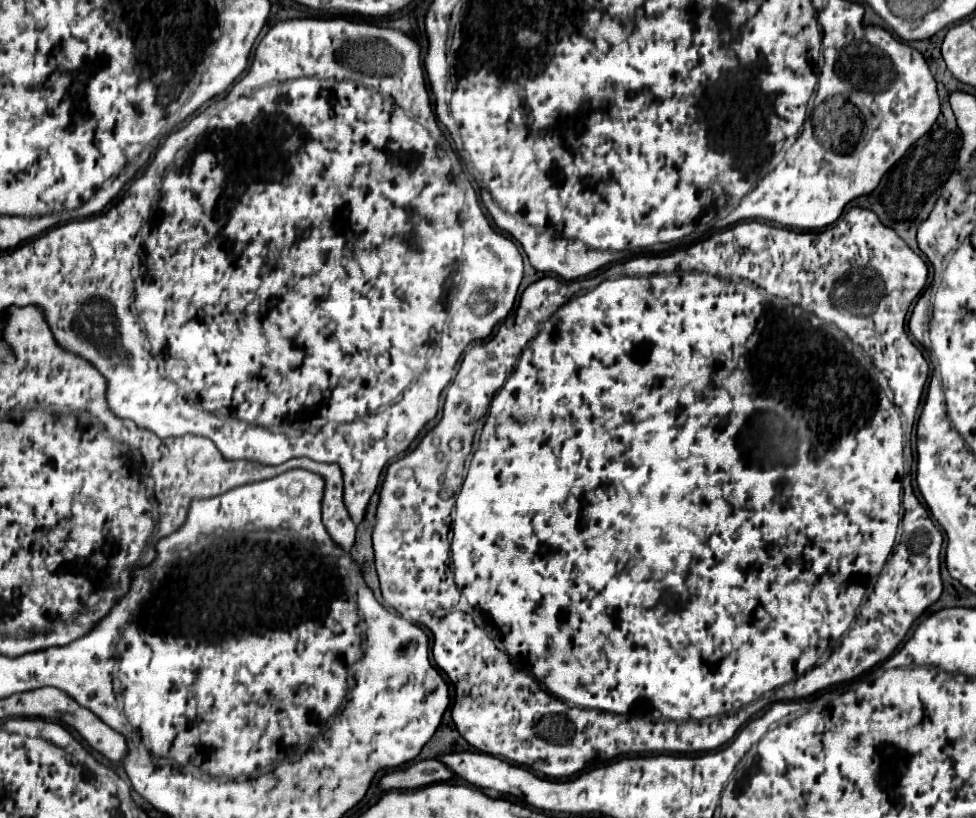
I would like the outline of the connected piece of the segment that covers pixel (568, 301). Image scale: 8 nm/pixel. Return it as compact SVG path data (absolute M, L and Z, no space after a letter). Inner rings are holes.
M850 208L850 210L848 210L848 212L846 212L846 216L842 216L842 218L840 218L840 220L838 220L838 222L834 222L834 224L832 224L832 226L828 226L828 228L824 228L824 230L806 230L806 232L798 232L798 230L790 230L790 228L778 228L778 226L772 226L772 224L764 224L764 222L758 222L758 220L748 220L748 222L740 222L740 224L734 224L734 226L732 226L732 228L728 228L728 230L722 230L722 232L716 232L716 234L712 234L712 236L710 236L710 238L706 238L706 240L702 240L702 242L696 242L696 244L692 244L692 246L688 246L688 248L686 248L686 250L678 250L678 252L674 252L674 254L670 254L670 256L646 256L646 258L638 258L638 260L642 260L642 262L638 262L638 264L642 264L642 272L648 272L648 274L624 274L624 268L628 268L628 264L622 264L622 266L614 266L614 268L610 268L610 270L608 270L608 272L604 272L604 274L600 274L600 276L596 276L596 278L586 278L586 280L578 280L578 282L562 282L562 280L558 280L558 278L552 278L552 276L546 276L546 278L542 278L542 280L538 280L538 282L534 282L534 284L530 284L530 286L528 286L528 288L526 288L526 290L524 290L524 292L522 292L522 296L520 296L520 304L518 304L518 310L516 310L516 316L514 316L514 322L512 322L512 324L502 324L502 326L500 326L500 328L498 328L498 332L496 332L496 336L492 336L492 338L490 338L490 340L486 340L486 342L480 342L480 344L474 344L474 346L470 346L470 348L468 348L468 350L466 350L466 354L464 354L464 360L462 360L462 364L460 364L460 368L458 368L458 374L456 374L456 378L454 378L454 380L452 380L452 384L450 384L450 386L448 386L448 390L446 390L446 398L444 398L444 408L442 408L442 418L440 418L440 422L438 422L438 424L436 424L436 426L434 426L434 428L432 428L432 430L430 430L430 432L426 432L426 434L424 434L424 438L422 438L422 440L420 440L420 444L418 444L418 446L416 446L416 448L414 448L414 450L410 450L410 452L408 452L408 454L404 454L404 456L402 456L402 458L400 458L400 460L396 460L396 462L392 462L392 464L390 464L390 466L388 466L388 472L386 472L386 478L384 478L384 484L382 484L382 492L380 492L380 506L378 506L378 522L376 522L376 528L374 528L374 534L372 534L372 540L374 540L374 555L375 555L375 559L374 559L374 563L375 563L375 566L376 566L376 572L378 572L378 580L380 580L380 590L382 590L382 596L384 596L384 602L386 602L386 606L390 606L390 608L394 608L394 612L396 612L396 614L400 614L400 616L402 616L402 618L406 618L406 620L408 620L408 622L414 622L414 624L422 624L422 626L426 626L426 628L428 628L428 630L430 630L430 632L432 632L432 636L434 636L434 644L432 644L432 654L434 654L434 662L436 662L436 666L438 666L438 668L440 668L440 670L444 670L444 674L446 674L446 676L448 676L448 678L450 678L450 682L452 682L452 684L454 684L454 692L456 692L456 696L454 696L454 706L452 706L452 720L454 720L454 724L456 724L456 728L458 728L458 732L460 732L460 736L462 736L462 738L464 738L464 740L466 740L466 742L468 742L468 744L470 744L470 746L474 746L474 748L476 748L476 750L480 750L480 752L484 752L484 754L492 754L492 756L504 756L504 758L506 758L506 760L510 760L510 762L516 762L516 764L524 764L524 766L528 766L528 768L532 768L532 770L536 770L536 772L540 772L540 774L544 774L544 776L548 776L548 778L566 778L566 776L572 776L572 774L578 774L578 772L582 772L582 770L584 770L584 768L588 768L588 766L590 766L590 764L596 764L596 762L608 762L608 760L610 760L610 758L614 758L614 756L620 756L620 754L642 754L642 752L658 752L658 754L662 754L662 752L670 752L670 754L678 754L678 752L710 752L710 751L713 751L713 750L716 750L716 748L720 748L720 746L722 746L722 744L726 744L726 742L728 742L728 740L730 740L730 738L732 738L732 736L734 736L734 734L736 734L736 730L738 730L738 728L740 728L740 726L742 726L742 724L744 724L744 722L746 722L746 720L748 720L748 718L750 718L750 716L752 716L752 714L756 714L756 712L758 712L758 710L762 710L762 708L764 708L764 706L766 706L766 704L768 704L768 702L770 702L770 704L772 704L772 702L776 702L776 700L802 700L802 698L808 698L808 696L812 696L812 694L816 694L816 692L820 692L820 690L824 690L824 688L830 688L830 686L834 686L834 684L840 684L840 682L846 682L846 680L852 680L852 678L856 678L856 676L860 676L860 674L862 674L862 672L866 672L866 670L870 670L870 668L872 668L872 666L874 666L874 664L878 664L878 662L882 662L882 660L886 660L886 658L888 658L888 656L890 656L890 654L892 654L892 652L894 652L894 650L896 650L896 646L898 646L898 644L900 644L900 642L902 642L902 640L904 640L904 636L906 636L906 632L908 632L908 630L910 630L910 626L912 626L912 624L914 624L914 622L916 622L916 620L918 620L918 618L920 618L920 616L922 616L922 614L924 614L924 612L926 612L926 610L928 610L928 608L930 608L930 606L932 606L932 604L934 604L934 602L936 602L936 600L938 600L938 598L940 598L940 594L942 594L942 578L940 578L940 550L942 550L942 542L944 542L944 536L942 536L942 532L940 532L940 530L938 530L938 528L936 528L936 524L934 524L934 522L932 522L932 518L930 518L930 514L928 514L928 510L926 510L926 508L924 508L924 506L922 506L922 504L920 504L920 500L918 500L918 498L916 498L916 496L914 496L914 492L912 492L912 486L910 486L910 482L906 482L906 484L904 484L904 498L902 498L902 496L901 496L901 494L902 494L902 482L900 482L900 480L902 480L902 472L904 472L904 458L902 458L902 436L904 436L904 434L902 434L902 422L900 422L900 412L902 412L902 416L904 416L904 422L906 422L906 424L908 424L908 426L912 426L912 424L914 424L914 420L916 420L916 412L918 412L918 406L920 406L920 398L922 398L922 392L924 392L924 384L926 384L926 380L928 380L928 362L926 362L926 360L924 360L924 356L922 356L922 352L920 352L920 350L918 350L918 348L916 348L916 346L914 346L914 344L912 344L912 342L910 342L910 340L906 340L906 332L904 332L904 338L902 338L902 324L904 324L904 318L906 318L906 312L908 312L908 308L910 308L910 304L912 304L912 302L914 302L914 300L916 300L916 298L918 298L918 296L920 296L920 294L922 294L922 290L924 290L924 288L926 288L926 282L928 282L928 266L926 266L926 262L924 262L924 260L922 260L922 258L920 258L920 256L918 256L918 254L916 254L916 252L912 252L912 250L910 250L910 248L908 248L908 244L906 244L906 242L904 242L904 240L902 240L902 238L900 238L900 236L898 236L898 234L896 234L896 232L894 232L894 230L892 230L892 228L886 228L886 226L884 226L884 224L882 224L882 222L880 222L880 220L878 220L878 218L876 218L876 216L874 216L874 212L870 212L870 210L864 210L864 208ZM612 272L620 272L620 278L616 278L616 280L608 280L608 276L610 276L610 274L612 274ZM876 368L878 368L878 370L880 370L880 372L882 372L882 374L884 374L884 376L886 376L886 378L888 378L888 382L890 382L890 388L892 388L892 392L894 392L894 402L892 402L892 398L888 398L888 394L886 394L886 390L884 390L884 388L882 388L882 386L880 386L880 382L878 382L878 376L880 376L880 372L878 372L878 370L876 370ZM480 424L484 424L484 430L482 430L482 436L480 436L480 446L478 446L478 452L476 452L476 454L474 454L474 458L472 458L472 464L470 464L470 470L468 470L468 474L466 474L466 480L464 480L464 473L463 473L463 472L464 472L464 460L466 460L466 456L468 456L468 454L470 454L470 444L472 444L472 440L474 440L474 436L476 436L476 432L478 432L478 430L480 430ZM452 438L460 438L460 442L462 442L462 450L450 450L450 448L448 448L448 442L450 442L450 440L452 440ZM438 452L442 452L442 454L444 454L444 458L442 458L442 460L438 460L438 458L436 458L436 454L438 454ZM455 500L456 500L456 518L454 518L454 522L452 522L452 520L451 520L451 514L452 514L452 508L453 508L453 507L454 507L454 506L455 506ZM901 519L902 519L902 530L900 530L900 538L898 538L898 544L896 544L896 548L894 548L894 540L896 540L896 530L898 530L898 524L900 524L900 521L901 521ZM451 522L452 522L452 530L454 530L454 538L452 538L452 546L450 546L450 542L449 542L449 540L448 540L448 533L449 533L449 531L450 531L450 529L451 529ZM876 574L880 574L880 580L878 580L878 582L876 582L876 588L874 588L874 592L872 592L872 594L870 594L870 596L868 596L868 598L866 598L866 602L864 602L864 604L862 604L862 608L860 608L860 614L858 614L858 616L856 616L856 610L858 610L858 606L860 606L860 602L862 602L862 598L864 598L864 594L866 594L866 588L870 588L870 586L872 586L872 582L874 582L874 580L876 580ZM436 596L440 596L440 598L442 598L442 602L436 602L436 604L434 604L434 600L436 600ZM460 598L464 598L464 600L466 600L466 602L468 602L468 606L470 606L470 608L466 608L466 610L460 610L460 608L458 608L458 602L460 602ZM846 630L848 630L848 638L844 638L844 640L842 640L842 642L840 642L840 646L838 646L838 648L836 648L836 650L834 650L834 652L832 652L832 654L830 654L830 656L828 656L828 658L826 658L826 660L824 660L824 662L822 662L822 664L816 664L816 662L818 662L818 658L820 658L820 656L822 656L822 654L824 654L824 652L826 652L826 650L828 650L828 648L832 648L832 644L834 644L834 642L836 642L836 640L838 640L838 638L840 638L840 636L842 636L842 634L844 634L844 632L846 632ZM546 694L550 694L550 696L554 696L554 698L556 698L556 696L560 696L560 700L546 700ZM592 710L598 710L598 712L610 712L610 714L620 714L620 716L598 716L598 712L592 712Z

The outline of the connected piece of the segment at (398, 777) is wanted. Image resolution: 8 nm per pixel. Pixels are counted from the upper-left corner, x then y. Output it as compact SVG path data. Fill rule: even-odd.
M420 760L410 764L408 768L400 768L394 772L384 774L378 780L378 790L386 792L386 790L414 790L420 786L430 786L436 782L446 782L450 780L454 774L448 772L448 768L444 764L440 764L438 760Z

